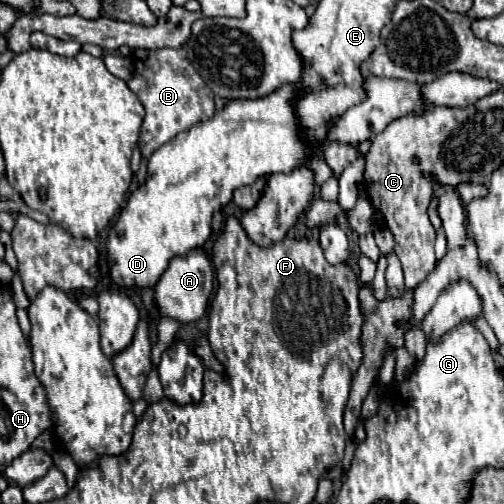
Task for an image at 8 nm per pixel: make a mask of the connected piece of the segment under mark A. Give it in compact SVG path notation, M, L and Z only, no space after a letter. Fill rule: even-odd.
M204 248L190 250L186 256L170 260L170 266L156 284L156 304L162 316L176 318L178 322L196 322L206 312L210 292L214 290L214 266Z

